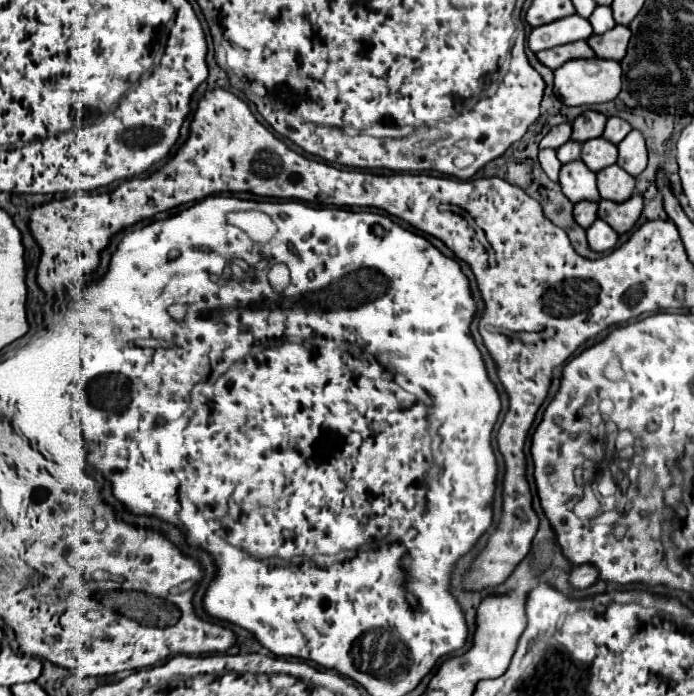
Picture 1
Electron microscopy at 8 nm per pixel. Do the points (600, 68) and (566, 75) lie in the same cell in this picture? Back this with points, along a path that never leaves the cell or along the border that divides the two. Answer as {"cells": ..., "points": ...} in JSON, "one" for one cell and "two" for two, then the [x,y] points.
{"cells":"one","points":[[583,63]]}

